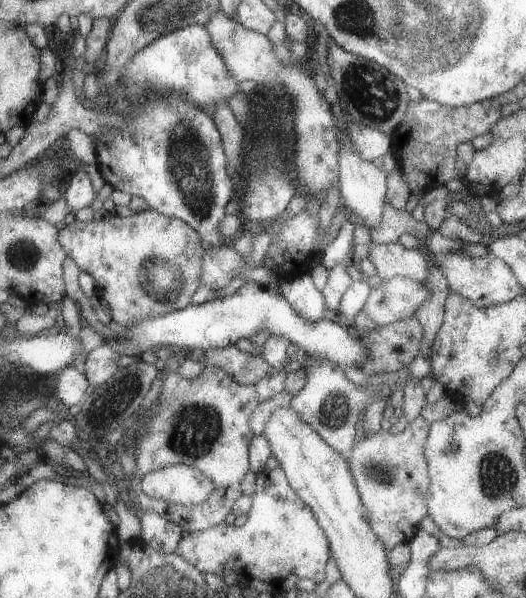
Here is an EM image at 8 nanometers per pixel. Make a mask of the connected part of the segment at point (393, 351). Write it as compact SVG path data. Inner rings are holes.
M410 315L393 323L375 327L373 330L359 332L357 336L368 353L359 368L368 377L372 373L393 373L407 367L420 350L423 328L417 318Z

